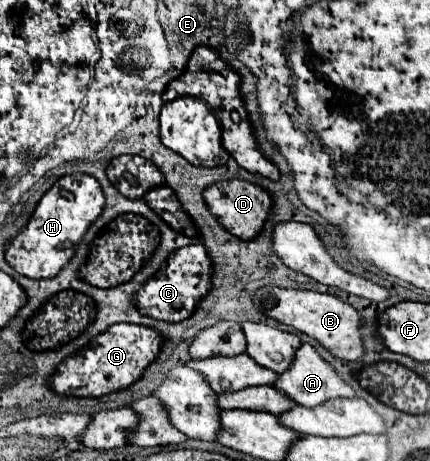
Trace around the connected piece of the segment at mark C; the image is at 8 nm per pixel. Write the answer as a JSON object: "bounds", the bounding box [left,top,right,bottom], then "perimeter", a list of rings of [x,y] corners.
{"bounds":[134,244,212,322],"perimeter":[[[192,244],[170,254],[160,272],[156,272],[156,276],[148,280],[142,290],[138,290],[134,304],[144,316],[166,322],[180,322],[188,320],[188,316],[196,312],[196,304],[200,304],[200,300],[208,294],[208,288],[212,288],[212,258],[202,244]]]}

